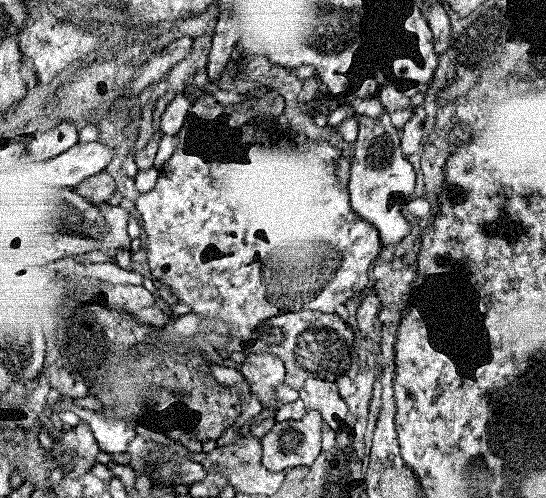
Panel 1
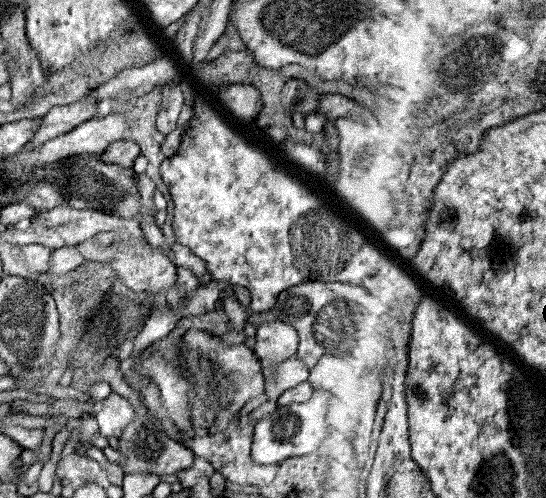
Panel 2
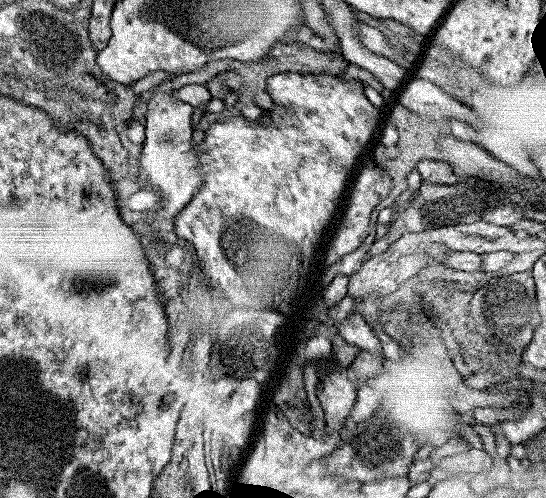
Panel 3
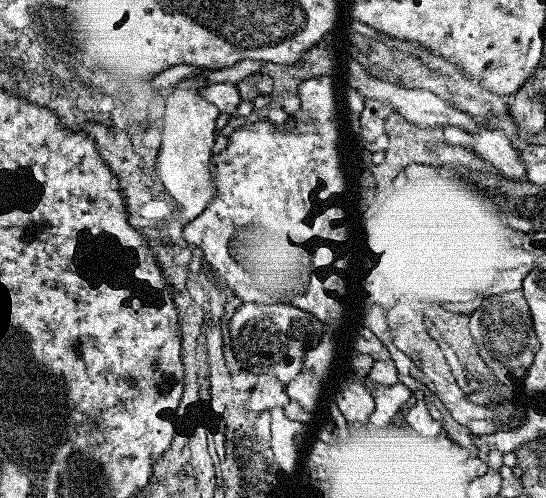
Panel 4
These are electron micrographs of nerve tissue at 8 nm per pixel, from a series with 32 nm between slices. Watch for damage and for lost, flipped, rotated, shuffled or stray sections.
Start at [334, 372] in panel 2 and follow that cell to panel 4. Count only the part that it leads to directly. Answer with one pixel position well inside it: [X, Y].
[271, 392]

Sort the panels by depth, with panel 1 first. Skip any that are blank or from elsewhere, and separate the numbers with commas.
1, 2, 3, 4

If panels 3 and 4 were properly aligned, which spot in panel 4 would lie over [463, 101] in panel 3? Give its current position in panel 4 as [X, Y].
[459, 107]

